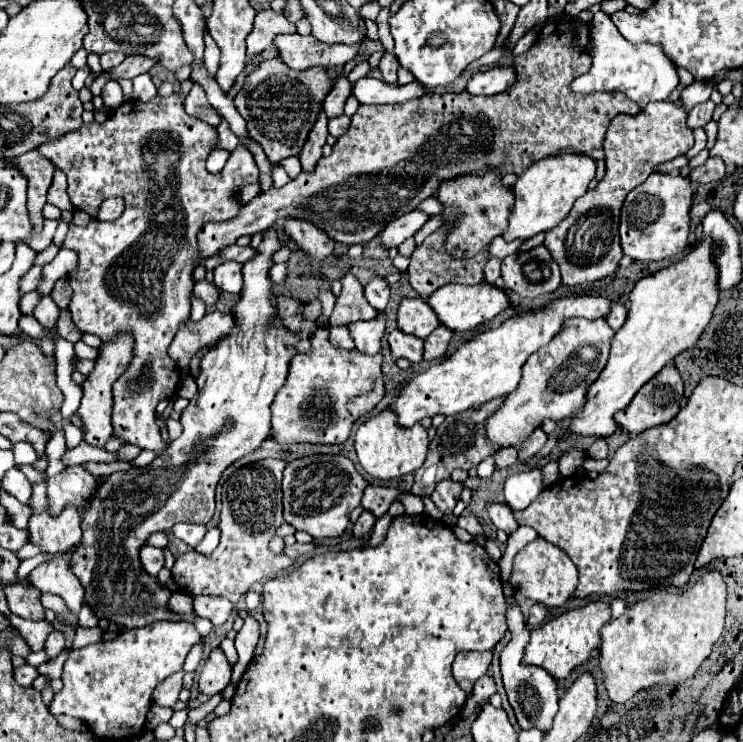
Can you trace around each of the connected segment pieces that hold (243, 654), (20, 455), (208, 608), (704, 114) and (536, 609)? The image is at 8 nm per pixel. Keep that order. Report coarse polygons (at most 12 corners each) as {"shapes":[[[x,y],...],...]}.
{"shapes":[[[245,617],[235,637],[239,661],[233,683],[239,683],[259,641],[259,623]],[[27,442],[14,444],[15,467],[33,465],[35,449]],[[193,597],[195,615],[223,625],[233,605],[221,597]],[[713,101],[695,105],[689,111],[691,129],[705,127],[711,121]],[[531,605],[527,623],[537,627],[547,617],[547,607]]]}

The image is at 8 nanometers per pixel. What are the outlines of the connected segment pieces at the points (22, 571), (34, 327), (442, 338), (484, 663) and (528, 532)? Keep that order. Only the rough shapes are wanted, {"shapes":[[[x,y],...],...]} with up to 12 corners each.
{"shapes":[[[37,555],[21,561],[17,569],[19,581],[27,579],[33,567],[51,559],[49,555]],[[33,315],[19,317],[19,329],[41,337],[47,331]],[[441,325],[425,341],[423,361],[445,355],[451,331]],[[491,651],[459,653],[453,677],[469,693],[487,673]],[[519,527],[507,541],[503,561],[509,565],[517,551],[537,539],[533,527]]]}

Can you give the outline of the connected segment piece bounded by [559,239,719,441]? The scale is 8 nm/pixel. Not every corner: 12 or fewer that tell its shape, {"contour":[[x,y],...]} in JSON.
{"contour":[[705,239],[637,281],[569,435],[603,439],[719,301]]}

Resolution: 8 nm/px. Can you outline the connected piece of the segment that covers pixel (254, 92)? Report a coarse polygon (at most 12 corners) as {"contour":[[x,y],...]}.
{"contour":[[277,57],[233,103],[269,163],[301,153],[333,89]]}

